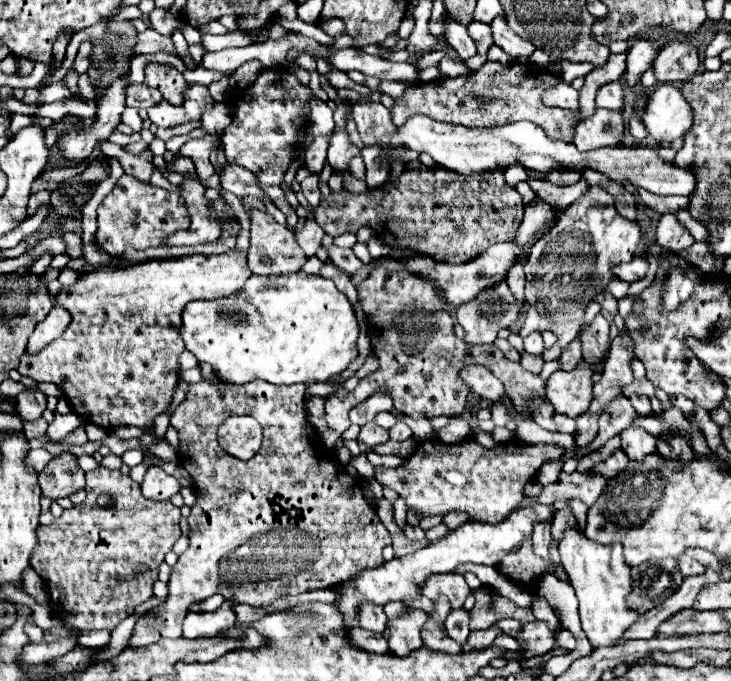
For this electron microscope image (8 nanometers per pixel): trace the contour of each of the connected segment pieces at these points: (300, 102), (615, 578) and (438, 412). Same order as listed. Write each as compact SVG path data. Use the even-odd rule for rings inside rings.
M264 68L250 86L238 90L232 124L220 138L228 164L238 164L252 170L258 176L260 188L284 214L294 212L294 208L286 200L282 182L290 166L290 156L300 146L300 136L310 116L310 98L312 94L308 86L300 84L298 76L292 70Z
M570 528L566 530L558 550L560 550L562 566L580 602L580 620L586 638L590 640L592 648L612 646L624 636L624 630L630 628L640 616L626 602L628 594L632 592L632 578L630 578L630 568L624 564L622 546L620 544L604 546L592 542L584 538L576 528Z
M376 268L358 284L358 296L360 304L370 316L370 330L378 336L376 340L370 340L372 352L376 354L380 368L366 378L358 382L358 386L352 392L344 390L344 382L340 380L336 384L336 394L324 398L326 404L326 422L328 422L328 434L322 434L324 446L332 448L336 440L342 436L342 432L352 424L348 420L348 412L352 406L362 402L366 396L374 394L380 388L386 388L394 398L394 408L414 420L420 418L438 418L438 416L458 416L464 412L468 386L458 378L458 372L469 366L470 363L483 364L496 374L503 382L508 396L512 396L512 402L516 406L516 412L528 414L528 420L534 418L534 412L544 404L544 380L528 370L524 370L519 362L512 362L496 347L495 344L471 345L470 348L463 339L454 338L450 320L446 320L446 312L438 312L432 306L432 298L438 298L436 286L430 282L424 282L424 278L416 278L414 274L408 276L402 272L388 272L382 268ZM424 312L430 312L430 322L424 324ZM534 394L534 400L528 400L528 396Z

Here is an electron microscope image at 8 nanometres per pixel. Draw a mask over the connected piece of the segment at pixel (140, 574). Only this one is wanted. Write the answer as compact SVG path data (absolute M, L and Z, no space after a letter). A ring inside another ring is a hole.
M104 466L88 472L86 500L64 510L54 524L38 526L38 546L32 554L32 568L44 578L50 596L48 604L56 618L74 630L112 632L124 618L132 616L140 604L152 598L158 566L180 538L178 522L180 508L170 500L154 502L144 498L140 484L128 474ZM100 494L112 496L114 504L110 508L98 506L96 500Z

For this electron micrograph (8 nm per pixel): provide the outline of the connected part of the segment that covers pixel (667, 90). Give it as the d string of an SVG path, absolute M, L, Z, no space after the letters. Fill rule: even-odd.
M658 84L648 96L642 124L646 126L646 132L652 140L672 142L690 130L692 110L676 86Z

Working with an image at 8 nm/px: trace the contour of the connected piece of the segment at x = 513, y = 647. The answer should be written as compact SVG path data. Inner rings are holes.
M504 633L498 635L493 642L493 645L504 648L506 650L517 652L520 650L520 644L511 636Z

